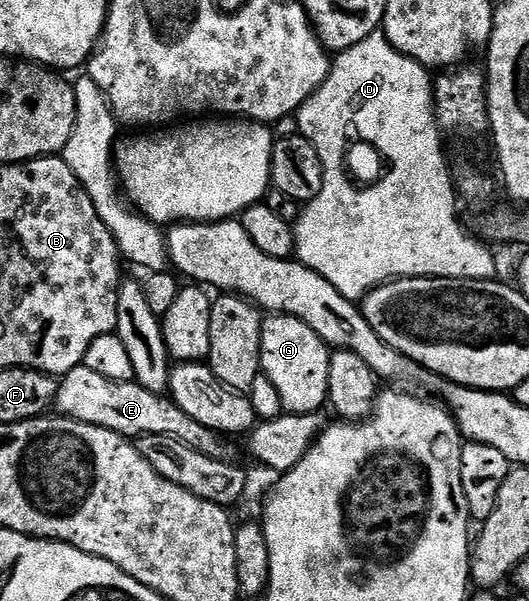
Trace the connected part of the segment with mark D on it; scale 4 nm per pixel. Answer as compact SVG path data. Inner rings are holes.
M382 31L369 34L369 38L332 59L325 82L299 108L297 119L298 135L313 142L325 170L321 194L305 205L293 225L295 256L300 264L317 270L345 298L356 302L377 285L402 276L496 279L494 251L482 239L470 240L455 213L457 193L443 153L444 137L435 119L432 73L398 52Z

